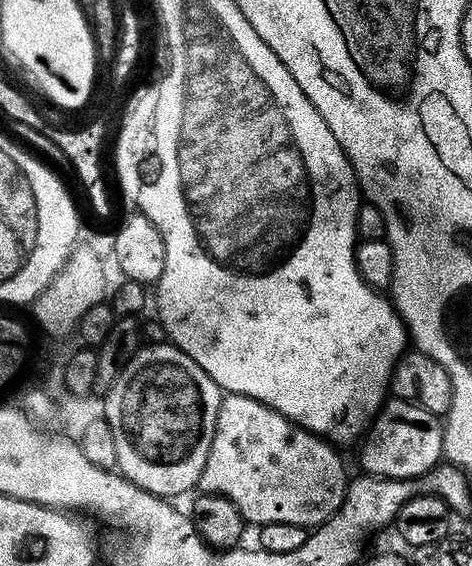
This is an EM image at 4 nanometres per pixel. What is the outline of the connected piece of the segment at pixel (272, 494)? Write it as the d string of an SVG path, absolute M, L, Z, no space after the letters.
M229 394L222 399L215 434L211 438L211 450L207 454L197 488L202 493L230 500L249 526L275 522L302 526L324 524L341 509L350 482L350 477L345 476L345 464L337 457L332 446L328 439L299 427L263 402L250 396Z

